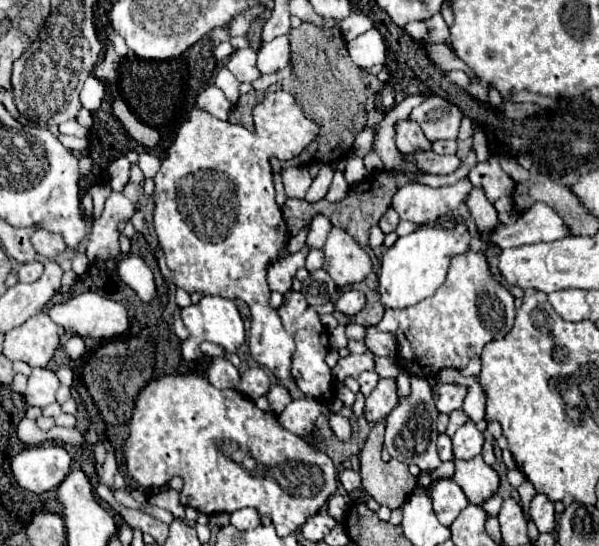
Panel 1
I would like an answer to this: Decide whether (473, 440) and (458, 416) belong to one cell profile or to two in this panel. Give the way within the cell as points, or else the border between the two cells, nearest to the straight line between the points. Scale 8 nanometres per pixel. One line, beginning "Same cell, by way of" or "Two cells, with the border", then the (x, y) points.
Two cells, with the border (451, 438), (455, 434), (455, 431), (457, 431), (457, 429), (461, 425), (464, 425), (465, 423), (467, 423), (467, 421), (470, 420)

